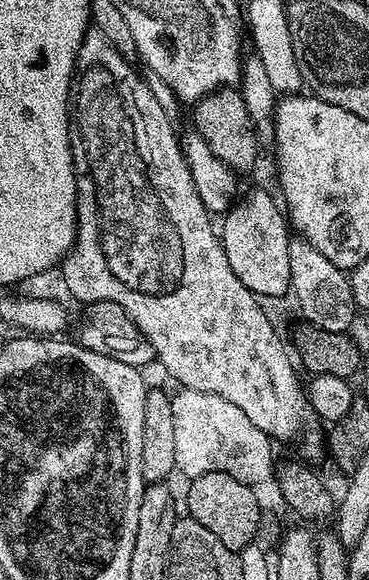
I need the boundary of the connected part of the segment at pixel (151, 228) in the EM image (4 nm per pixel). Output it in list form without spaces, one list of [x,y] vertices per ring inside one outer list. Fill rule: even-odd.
[[[90,31],[90,32],[88,32],[88,33],[86,33],[86,34],[85,34],[85,38],[84,38],[84,39],[83,39],[83,43],[82,43],[82,44],[81,44],[81,46],[80,46],[80,47],[79,47],[79,51],[78,51],[78,52],[77,52],[77,63],[76,63],[76,66],[75,66],[75,68],[74,68],[74,70],[73,70],[73,84],[72,84],[72,86],[71,86],[71,92],[70,92],[70,94],[69,94],[69,142],[70,142],[70,143],[71,143],[71,151],[72,151],[72,152],[73,152],[73,166],[74,166],[74,167],[75,167],[75,175],[76,175],[76,176],[77,176],[77,237],[76,237],[76,239],[74,239],[74,241],[73,241],[73,247],[72,247],[72,249],[70,249],[70,251],[69,251],[69,254],[68,254],[68,255],[66,255],[66,256],[65,256],[65,259],[64,259],[64,261],[62,261],[62,262],[61,262],[61,264],[60,264],[60,266],[59,266],[59,272],[61,272],[61,277],[62,277],[62,279],[63,279],[63,280],[65,280],[65,289],[66,289],[66,291],[67,291],[67,292],[69,292],[69,293],[70,293],[70,295],[71,295],[71,296],[73,296],[73,297],[74,297],[74,299],[75,299],[75,300],[77,300],[77,301],[81,301],[81,302],[80,302],[80,303],[92,303],[92,302],[94,302],[94,301],[114,301],[114,302],[115,302],[115,303],[119,303],[119,307],[123,307],[123,311],[127,311],[127,315],[131,315],[131,319],[132,319],[132,320],[133,320],[133,322],[134,322],[134,323],[135,323],[135,327],[139,327],[139,331],[143,331],[143,335],[144,335],[144,336],[145,336],[145,337],[146,337],[146,339],[147,339],[147,340],[148,340],[148,341],[149,341],[149,342],[150,342],[150,343],[151,343],[151,347],[152,347],[152,348],[153,348],[153,356],[154,356],[154,358],[156,358],[156,360],[157,360],[157,361],[158,361],[158,362],[159,362],[159,365],[160,365],[160,361],[161,361],[161,365],[162,365],[162,367],[163,367],[163,368],[165,368],[165,369],[166,369],[166,371],[167,371],[167,372],[169,372],[169,373],[170,373],[170,375],[171,375],[171,376],[173,376],[173,377],[174,377],[174,379],[175,379],[175,380],[177,380],[177,381],[178,381],[178,382],[177,382],[177,383],[176,383],[176,384],[177,384],[177,385],[178,385],[178,386],[180,386],[180,388],[182,388],[182,389],[194,389],[194,390],[195,390],[195,391],[207,391],[207,392],[208,392],[208,393],[214,393],[214,394],[215,394],[215,395],[219,395],[219,399],[227,399],[227,403],[235,403],[235,407],[239,407],[239,411],[243,411],[243,415],[247,415],[247,419],[251,419],[251,423],[255,423],[255,427],[259,427],[259,431],[263,431],[263,432],[264,432],[264,433],[265,433],[265,434],[267,434],[267,435],[268,435],[268,437],[269,437],[269,438],[271,438],[271,439],[272,439],[272,440],[273,440],[273,441],[274,441],[274,442],[277,442],[277,443],[280,443],[280,441],[294,441],[294,443],[295,443],[295,444],[297,444],[297,445],[298,445],[298,447],[299,447],[299,448],[301,448],[301,453],[302,453],[302,454],[301,454],[301,453],[300,453],[300,456],[301,456],[301,457],[302,457],[302,458],[304,458],[304,460],[305,460],[305,461],[306,461],[306,462],[309,462],[309,463],[317,463],[317,462],[313,462],[313,461],[317,461],[317,460],[319,460],[319,459],[320,459],[320,457],[322,457],[322,458],[324,458],[324,457],[325,457],[325,456],[326,456],[326,453],[327,453],[327,449],[326,449],[326,446],[325,446],[325,445],[324,445],[324,444],[323,444],[323,429],[322,429],[322,433],[321,433],[321,428],[323,428],[323,422],[322,422],[322,420],[321,420],[321,418],[320,418],[320,417],[318,417],[318,415],[317,415],[317,413],[316,413],[316,412],[315,412],[315,411],[314,411],[314,410],[313,410],[313,408],[312,408],[312,407],[311,407],[311,403],[310,403],[310,402],[309,402],[309,394],[308,394],[308,392],[307,392],[307,389],[306,389],[306,386],[305,386],[305,385],[304,385],[304,384],[303,384],[303,381],[300,381],[300,379],[299,379],[299,378],[297,378],[297,373],[298,373],[298,374],[299,374],[299,369],[298,369],[298,366],[297,366],[297,365],[296,365],[296,364],[295,364],[295,361],[294,361],[294,358],[293,358],[293,357],[292,357],[292,356],[291,356],[291,353],[290,353],[290,357],[291,357],[291,358],[289,358],[289,353],[288,353],[288,351],[287,351],[287,350],[285,350],[285,345],[284,345],[284,343],[283,343],[283,342],[281,342],[281,337],[280,337],[280,335],[279,335],[279,334],[277,334],[277,329],[276,329],[276,327],[275,327],[275,326],[273,326],[273,321],[272,321],[272,319],[271,319],[271,318],[269,318],[269,317],[268,317],[268,315],[267,315],[267,314],[265,314],[265,309],[264,309],[264,307],[263,307],[263,306],[261,306],[261,305],[264,305],[264,304],[262,304],[262,302],[261,302],[261,301],[260,301],[260,300],[259,300],[259,298],[258,298],[258,296],[257,296],[257,294],[255,294],[255,293],[253,293],[253,292],[251,292],[251,291],[250,291],[250,289],[248,289],[248,288],[247,288],[247,287],[243,287],[243,283],[239,283],[239,275],[235,275],[235,271],[231,271],[231,263],[227,263],[227,255],[226,255],[226,254],[225,254],[225,252],[224,252],[224,251],[223,251],[223,247],[222,247],[222,246],[221,246],[221,238],[220,238],[220,236],[219,236],[219,233],[218,233],[218,230],[217,230],[217,229],[216,229],[216,228],[215,228],[215,221],[214,221],[214,218],[213,218],[213,217],[212,217],[212,216],[211,216],[211,215],[210,215],[210,213],[208,213],[208,212],[207,212],[207,211],[206,211],[206,210],[205,210],[205,208],[204,208],[204,207],[203,207],[203,199],[199,199],[199,191],[195,191],[195,182],[193,182],[193,181],[192,181],[192,179],[191,179],[191,171],[190,171],[190,170],[189,170],[189,168],[188,168],[188,167],[187,167],[187,159],[186,159],[186,158],[185,158],[185,151],[184,151],[184,148],[183,148],[183,145],[182,145],[182,142],[181,142],[181,141],[180,141],[180,140],[179,140],[179,133],[178,133],[178,137],[177,137],[177,133],[176,133],[176,131],[175,131],[175,130],[173,130],[173,125],[172,125],[172,123],[171,123],[171,122],[169,122],[169,117],[168,117],[168,115],[167,115],[167,114],[165,114],[165,109],[164,109],[164,107],[163,107],[163,106],[161,106],[161,101],[160,101],[160,99],[159,99],[159,98],[157,98],[157,97],[156,97],[156,95],[155,95],[155,94],[153,94],[153,93],[152,93],[152,91],[151,91],[151,90],[149,90],[149,85],[148,85],[148,83],[147,83],[147,82],[145,82],[145,81],[144,81],[144,79],[143,79],[143,78],[141,78],[141,77],[140,77],[140,75],[139,75],[139,74],[137,74],[137,73],[136,73],[136,71],[135,71],[135,70],[133,70],[133,69],[132,69],[132,67],[131,67],[131,66],[129,66],[129,65],[131,65],[131,61],[130,61],[130,58],[128,58],[128,57],[124,57],[124,56],[123,56],[123,55],[121,55],[121,54],[120,54],[120,53],[119,53],[119,51],[117,51],[117,50],[116,50],[116,47],[115,47],[115,46],[114,46],[114,45],[113,45],[113,43],[111,43],[111,42],[109,42],[109,41],[108,41],[108,40],[107,40],[107,38],[105,38],[105,37],[104,37],[104,35],[102,35],[102,34],[101,34],[101,33],[99,33],[99,32],[98,32],[98,31]]]

